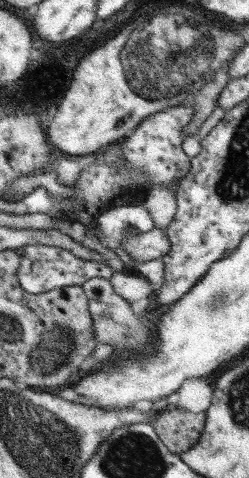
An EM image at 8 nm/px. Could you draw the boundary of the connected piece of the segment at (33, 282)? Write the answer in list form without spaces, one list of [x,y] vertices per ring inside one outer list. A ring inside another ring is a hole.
[[[28,244],[21,252],[20,265],[17,271],[17,280],[20,287],[30,294],[42,294],[56,288],[82,286],[88,279],[102,277],[110,279],[111,266],[96,260],[76,257],[71,251],[63,247],[49,246],[48,244]]]

